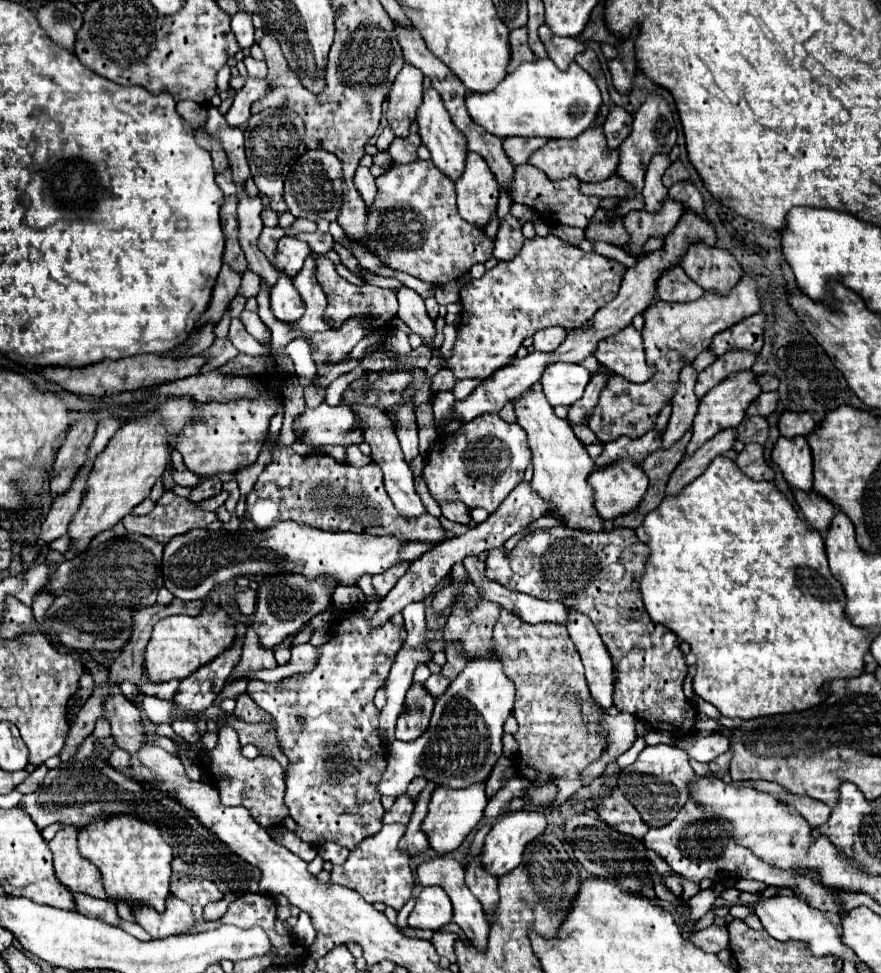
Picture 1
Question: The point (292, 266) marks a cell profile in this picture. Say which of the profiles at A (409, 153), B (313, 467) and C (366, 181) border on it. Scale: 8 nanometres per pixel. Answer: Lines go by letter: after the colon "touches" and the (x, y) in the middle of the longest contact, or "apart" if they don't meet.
A: apart
B: apart
C: apart

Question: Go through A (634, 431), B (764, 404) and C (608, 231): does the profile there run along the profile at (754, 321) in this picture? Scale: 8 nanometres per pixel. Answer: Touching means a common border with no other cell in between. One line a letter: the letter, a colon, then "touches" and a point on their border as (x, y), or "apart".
A: touches (732, 326)
B: apart
C: apart

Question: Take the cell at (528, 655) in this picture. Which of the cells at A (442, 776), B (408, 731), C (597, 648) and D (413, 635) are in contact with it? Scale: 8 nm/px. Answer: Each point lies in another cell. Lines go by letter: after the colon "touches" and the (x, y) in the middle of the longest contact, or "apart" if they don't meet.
A: touches (508, 678)
B: apart
C: touches (583, 669)
D: apart

